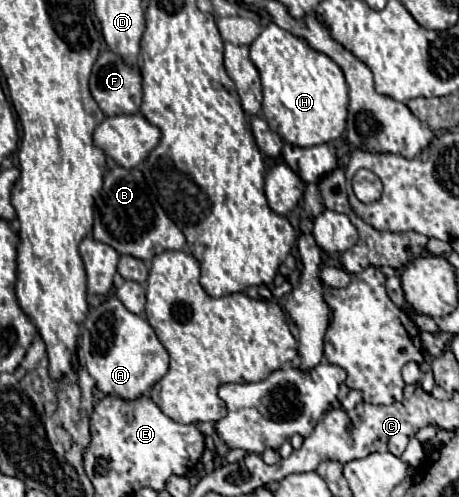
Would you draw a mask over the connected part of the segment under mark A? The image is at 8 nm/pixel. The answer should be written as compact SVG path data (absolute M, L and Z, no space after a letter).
M110 298L98 308L90 308L80 324L78 346L86 370L96 380L98 390L126 402L144 396L168 372L168 352L158 342L152 326L142 316L128 312L118 298Z

